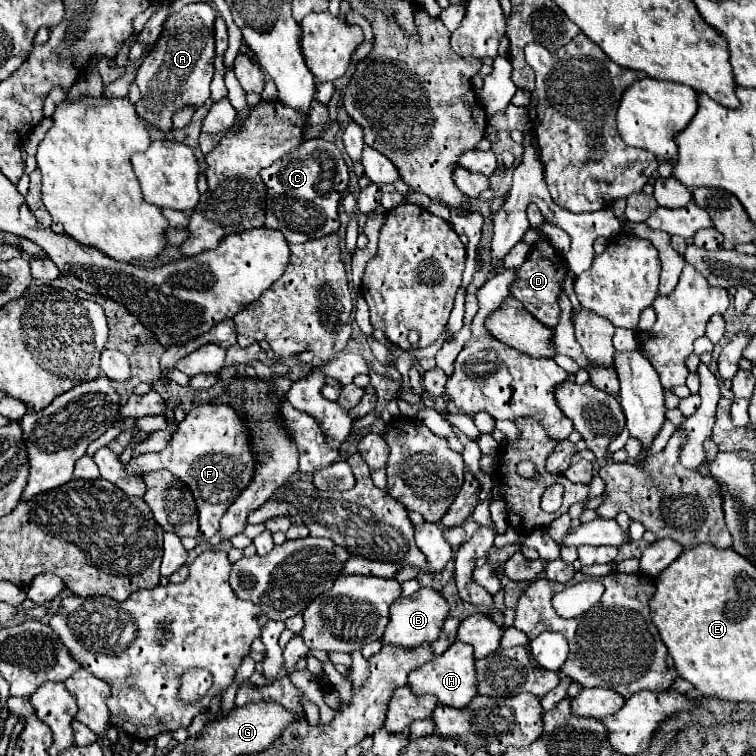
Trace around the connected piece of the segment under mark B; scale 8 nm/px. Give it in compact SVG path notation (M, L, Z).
M420 588L408 598L398 598L390 606L390 622L384 630L382 644L400 646L400 648L408 648L408 650L418 648L422 644L432 644L440 636L440 628L446 620L446 614L448 614L446 600L442 598L440 592L436 592L432 588Z

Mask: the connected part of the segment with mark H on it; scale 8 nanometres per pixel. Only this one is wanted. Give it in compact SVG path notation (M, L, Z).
M454 642L442 656L432 658L422 668L416 668L408 674L408 686L414 696L432 694L438 698L440 704L452 706L452 708L466 708L470 700L476 696L476 684L474 684L474 656L472 648L462 642Z

